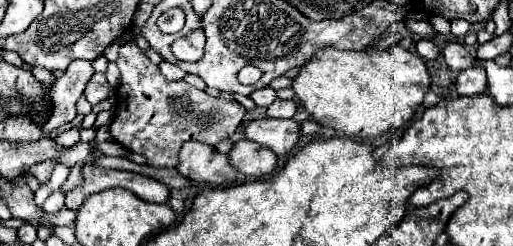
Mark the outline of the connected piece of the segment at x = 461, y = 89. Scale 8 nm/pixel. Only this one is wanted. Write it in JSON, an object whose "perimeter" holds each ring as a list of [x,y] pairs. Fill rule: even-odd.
{"perimeter":[[[479,65],[461,71],[459,77],[457,77],[455,91],[457,91],[457,95],[461,95],[461,97],[471,97],[471,95],[481,95],[481,93],[485,93],[485,91],[487,91],[485,71],[483,71]]]}

